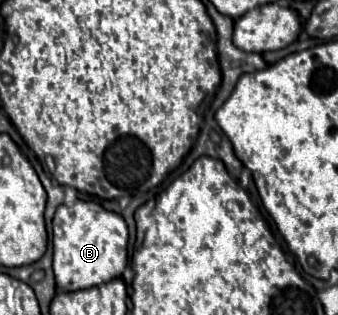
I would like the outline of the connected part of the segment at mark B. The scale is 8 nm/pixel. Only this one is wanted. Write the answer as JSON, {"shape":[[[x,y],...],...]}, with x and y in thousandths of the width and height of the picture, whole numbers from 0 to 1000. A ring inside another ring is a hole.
{"shape":[[[231,632],[219,651],[178,651],[154,695],[160,740],[160,873],[172,924],[260,917],[343,886],[379,829],[379,721],[361,683],[308,663],[278,638]]]}

